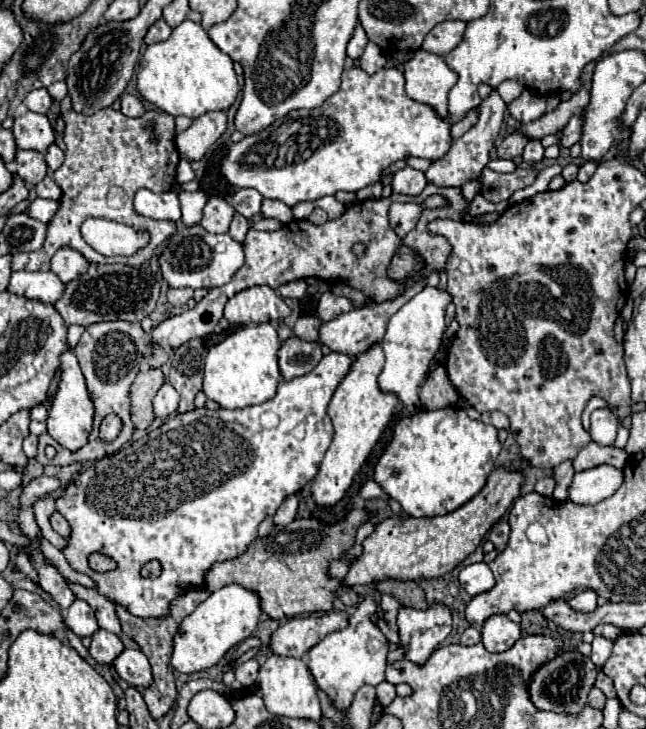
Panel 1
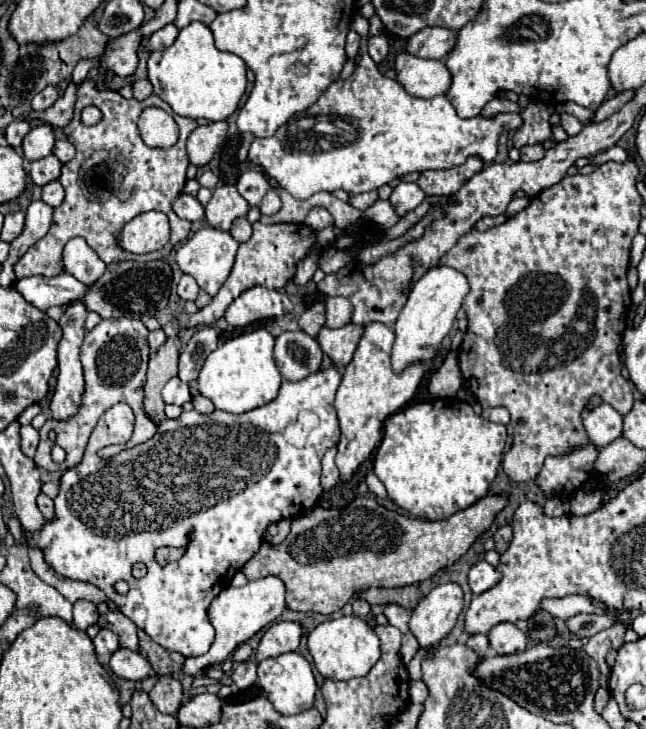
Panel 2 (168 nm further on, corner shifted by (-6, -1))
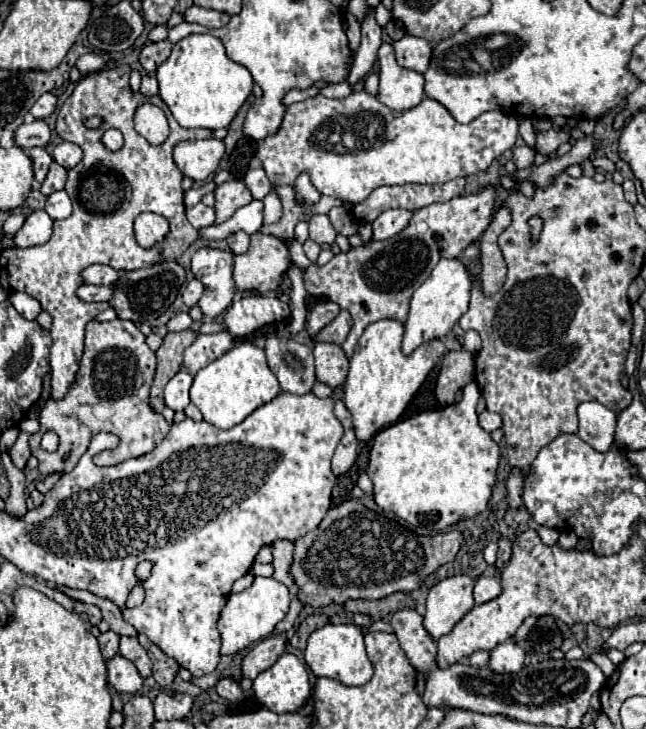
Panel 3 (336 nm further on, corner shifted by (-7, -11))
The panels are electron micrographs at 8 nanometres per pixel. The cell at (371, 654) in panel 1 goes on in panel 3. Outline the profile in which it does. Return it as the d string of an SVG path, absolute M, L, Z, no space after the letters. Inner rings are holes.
M327 623L321 629L313 631L305 649L305 663L315 677L329 677L347 687L361 687L373 675L373 663L367 657L363 633L357 625L347 623Z

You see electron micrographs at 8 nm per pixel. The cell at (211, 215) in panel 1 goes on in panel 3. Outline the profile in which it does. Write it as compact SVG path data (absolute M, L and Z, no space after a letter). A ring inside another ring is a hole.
M231 179L219 185L215 189L215 223L225 223L237 209L245 207L245 203L251 203L251 193L241 181Z

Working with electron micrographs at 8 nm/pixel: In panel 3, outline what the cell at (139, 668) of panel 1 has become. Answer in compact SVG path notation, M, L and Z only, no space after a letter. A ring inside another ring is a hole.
M121 655L109 659L107 671L109 671L107 679L109 685L115 687L119 693L137 693L143 687L143 677L139 675L137 667Z

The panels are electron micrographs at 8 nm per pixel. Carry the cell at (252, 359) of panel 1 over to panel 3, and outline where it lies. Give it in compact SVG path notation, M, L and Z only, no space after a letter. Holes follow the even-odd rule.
M249 341L235 343L223 357L205 365L193 379L191 403L203 413L203 419L217 429L231 429L249 417L257 407L269 403L281 393L279 381L267 365L265 351Z

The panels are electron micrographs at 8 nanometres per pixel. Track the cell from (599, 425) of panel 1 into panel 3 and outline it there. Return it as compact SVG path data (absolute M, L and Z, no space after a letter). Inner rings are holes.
M597 401L581 403L579 415L579 437L589 443L595 451L609 451L617 427L617 415Z

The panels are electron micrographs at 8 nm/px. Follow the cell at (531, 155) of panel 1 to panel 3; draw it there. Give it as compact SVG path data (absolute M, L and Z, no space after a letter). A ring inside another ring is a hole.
M527 145L513 149L513 163L517 165L517 169L531 167L533 159L535 159L535 151L531 147L527 147Z

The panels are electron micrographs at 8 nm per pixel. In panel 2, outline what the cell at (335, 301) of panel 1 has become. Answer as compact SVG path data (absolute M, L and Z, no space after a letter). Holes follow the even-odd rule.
M326 297L326 327L338 329L350 323L352 303L346 297Z

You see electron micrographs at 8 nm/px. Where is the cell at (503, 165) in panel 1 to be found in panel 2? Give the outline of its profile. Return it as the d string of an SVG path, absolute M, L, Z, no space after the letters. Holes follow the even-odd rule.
M360 11L350 25L360 35L360 53L354 73L346 81L334 81L306 111L296 113L272 137L254 139L250 147L250 161L260 163L264 171L274 177L278 185L286 189L294 199L308 199L318 191L336 189L344 189L348 193L366 193L408 173L452 169L456 165L462 165L468 157L478 157L484 163L492 163L502 131L518 129L522 125L520 115L516 113L498 113L494 117L476 115L472 119L460 119L444 95L432 99L416 99L408 95L394 79L386 79L368 55L364 45L368 37L368 25L368 19Z

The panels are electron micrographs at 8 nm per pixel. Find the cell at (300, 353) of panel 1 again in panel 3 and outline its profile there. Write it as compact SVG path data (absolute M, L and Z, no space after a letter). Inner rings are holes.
M271 337L265 343L265 353L267 363L277 375L283 391L303 395L313 389L317 379L313 351L307 345L285 337Z

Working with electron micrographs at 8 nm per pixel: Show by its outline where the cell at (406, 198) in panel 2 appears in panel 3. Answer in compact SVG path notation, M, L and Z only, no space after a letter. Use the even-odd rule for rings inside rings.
M387 209L387 211L383 211L373 221L373 239L375 241L391 239L393 235L401 233L409 225L411 217L413 217L413 211L409 211L409 209Z

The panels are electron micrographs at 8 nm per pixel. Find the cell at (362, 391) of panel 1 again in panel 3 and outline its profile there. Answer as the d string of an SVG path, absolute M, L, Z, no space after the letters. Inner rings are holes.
M381 319L363 331L361 339L357 341L355 353L351 357L351 369L345 381L345 395L343 403L353 417L353 429L359 443L367 443L375 437L377 431L395 423L423 381L427 379L429 371L435 367L439 357L445 355L445 347L439 339L423 343L417 347L409 357L401 353L401 339L403 339L403 323Z

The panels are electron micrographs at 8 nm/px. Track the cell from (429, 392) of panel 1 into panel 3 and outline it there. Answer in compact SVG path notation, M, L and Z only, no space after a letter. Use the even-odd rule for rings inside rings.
M465 349L449 351L443 357L443 365L435 385L437 401L441 405L451 405L455 401L455 393L473 381L473 371L475 371L473 353Z

